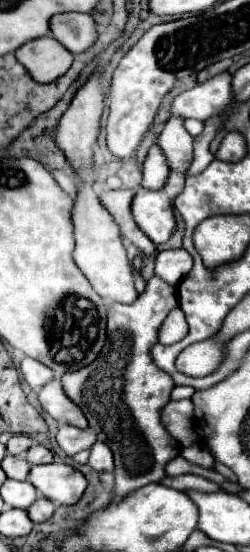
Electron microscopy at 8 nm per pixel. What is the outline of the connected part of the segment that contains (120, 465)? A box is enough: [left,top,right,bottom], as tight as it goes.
[63,277,181,501]

